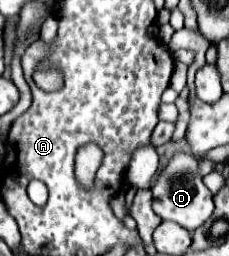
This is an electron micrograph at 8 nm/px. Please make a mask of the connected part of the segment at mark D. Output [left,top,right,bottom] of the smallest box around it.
[153,151,213,231]

